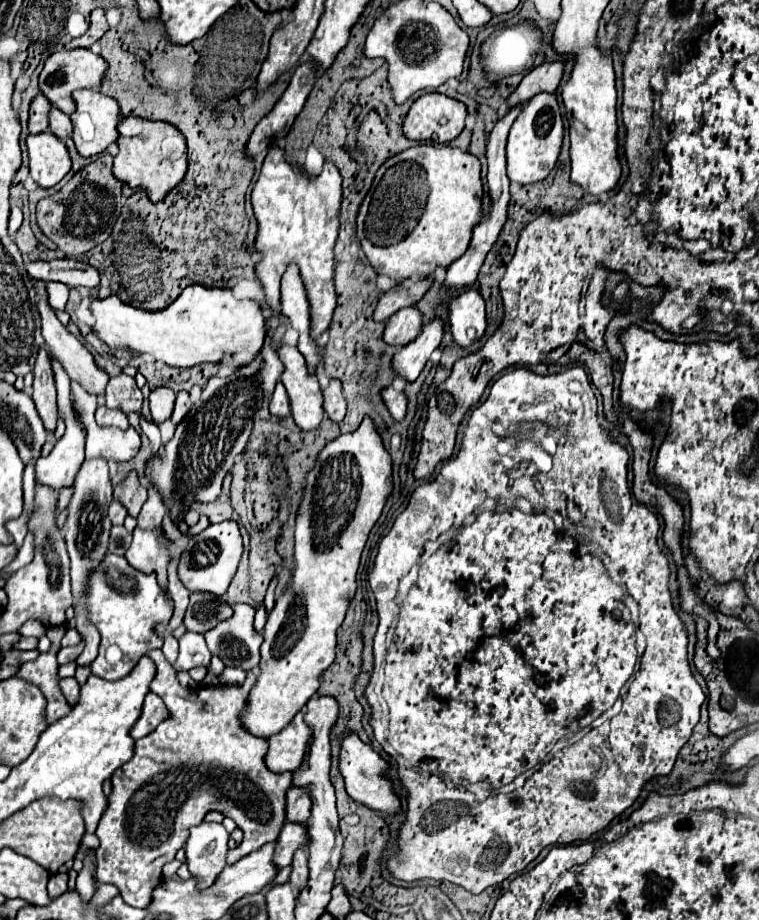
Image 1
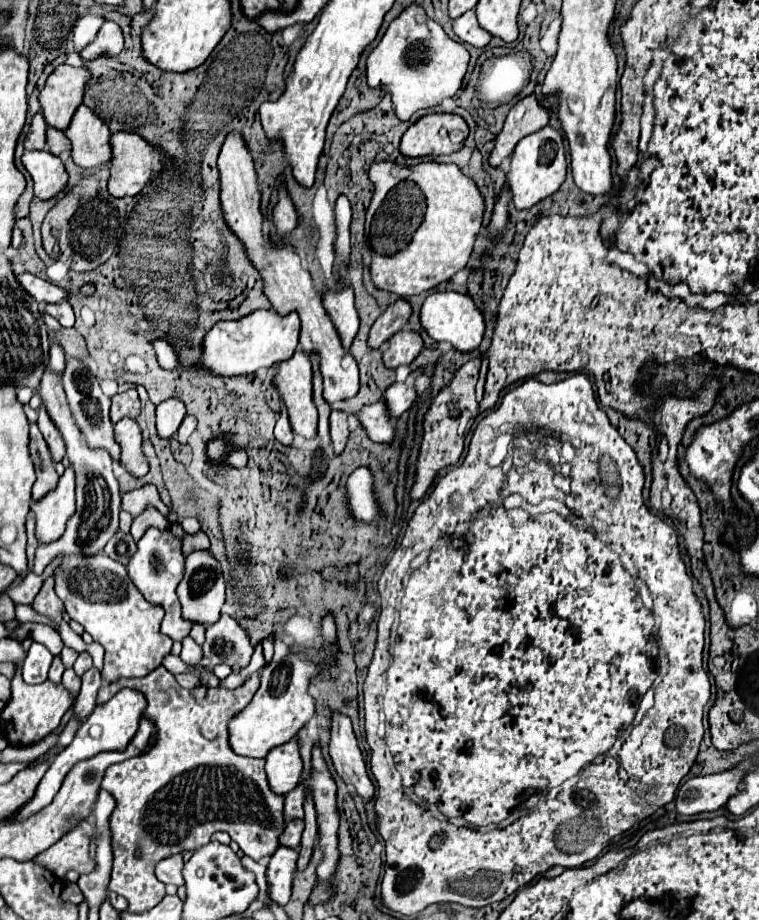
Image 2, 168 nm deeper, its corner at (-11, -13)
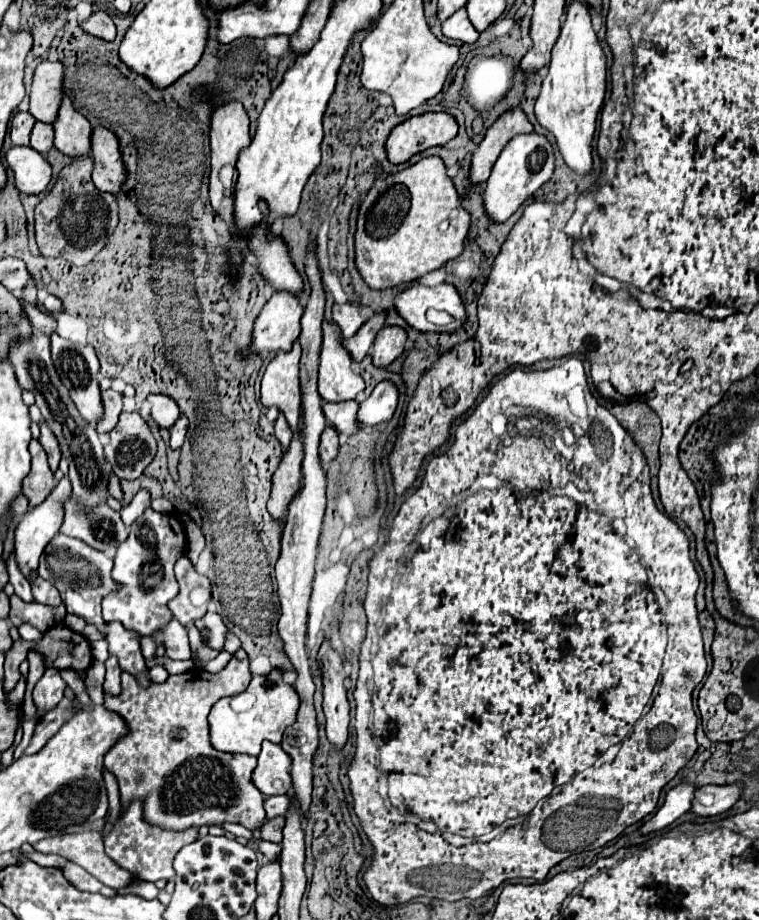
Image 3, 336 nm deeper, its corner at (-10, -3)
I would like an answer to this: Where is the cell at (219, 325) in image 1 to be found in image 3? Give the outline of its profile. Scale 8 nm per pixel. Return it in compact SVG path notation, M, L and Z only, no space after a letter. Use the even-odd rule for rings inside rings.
M276 291L256 319L252 349L256 353L288 351L300 335L302 313L304 307L296 295Z

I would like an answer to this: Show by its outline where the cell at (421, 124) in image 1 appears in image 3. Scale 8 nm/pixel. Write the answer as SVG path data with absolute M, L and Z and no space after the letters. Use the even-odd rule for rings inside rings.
M424 113L396 125L386 141L388 161L400 165L428 147L446 145L458 133L458 123L448 113Z

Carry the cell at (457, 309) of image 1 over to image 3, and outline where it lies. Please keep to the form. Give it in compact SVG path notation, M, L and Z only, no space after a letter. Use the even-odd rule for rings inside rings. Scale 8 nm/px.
M414 283L394 297L394 307L410 327L414 327L416 331L422 331L422 333L424 331L438 331L438 333L456 331L466 321L466 311L464 311L462 299L460 299L456 287L452 287L448 283L442 283L436 287L424 287L420 283Z

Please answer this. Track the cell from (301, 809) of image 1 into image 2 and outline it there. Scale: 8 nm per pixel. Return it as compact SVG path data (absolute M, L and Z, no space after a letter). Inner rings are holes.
M291 819L281 835L281 845L287 845L287 847L293 847L297 849L299 847L299 839L303 835L303 819Z

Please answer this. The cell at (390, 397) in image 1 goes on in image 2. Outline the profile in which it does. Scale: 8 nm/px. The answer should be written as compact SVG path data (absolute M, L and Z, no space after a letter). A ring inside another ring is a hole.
M385 401L373 403L363 407L357 413L359 421L367 429L367 435L377 441L377 443L391 443L395 439L395 429L397 429L397 419L393 419L385 407Z

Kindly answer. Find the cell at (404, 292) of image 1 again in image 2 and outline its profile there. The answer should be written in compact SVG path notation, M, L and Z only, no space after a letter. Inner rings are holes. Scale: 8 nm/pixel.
M399 299L397 303L389 305L371 327L369 347L381 347L389 337L393 337L397 331L407 327L411 313L413 309L405 299Z

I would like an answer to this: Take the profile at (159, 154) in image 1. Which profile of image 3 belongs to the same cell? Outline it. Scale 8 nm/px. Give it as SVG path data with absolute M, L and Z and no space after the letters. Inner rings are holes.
M106 127L92 129L92 183L96 189L106 193L118 193L126 179L126 169L122 165L122 155L118 139Z

